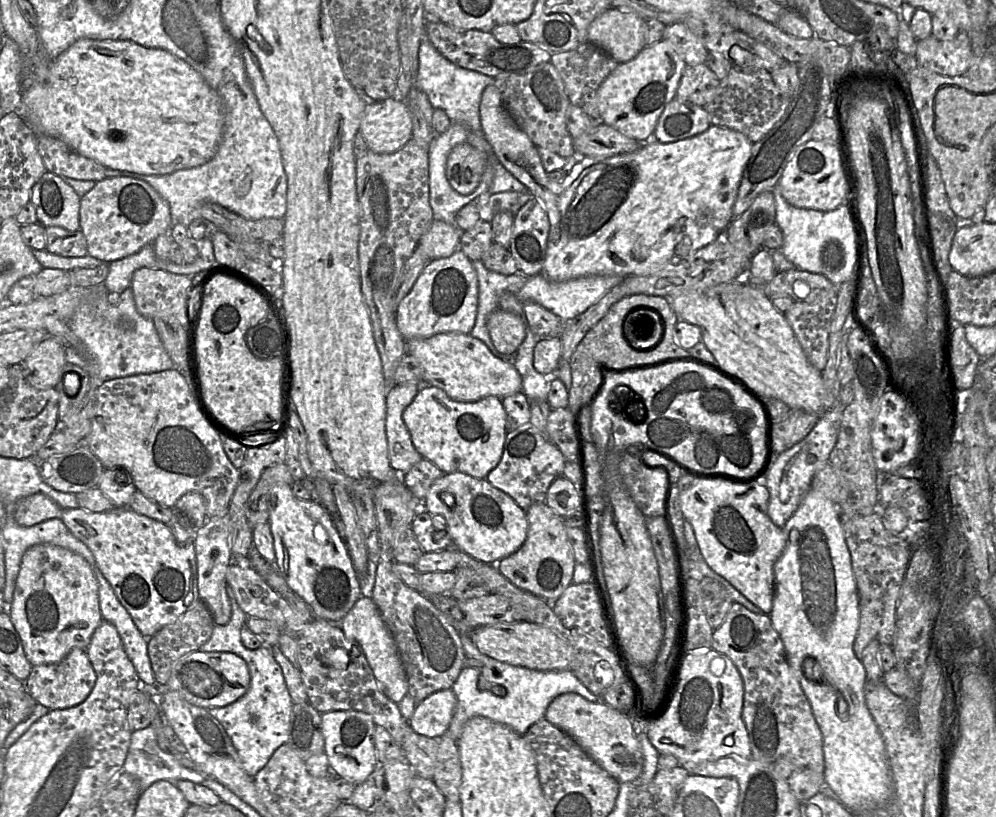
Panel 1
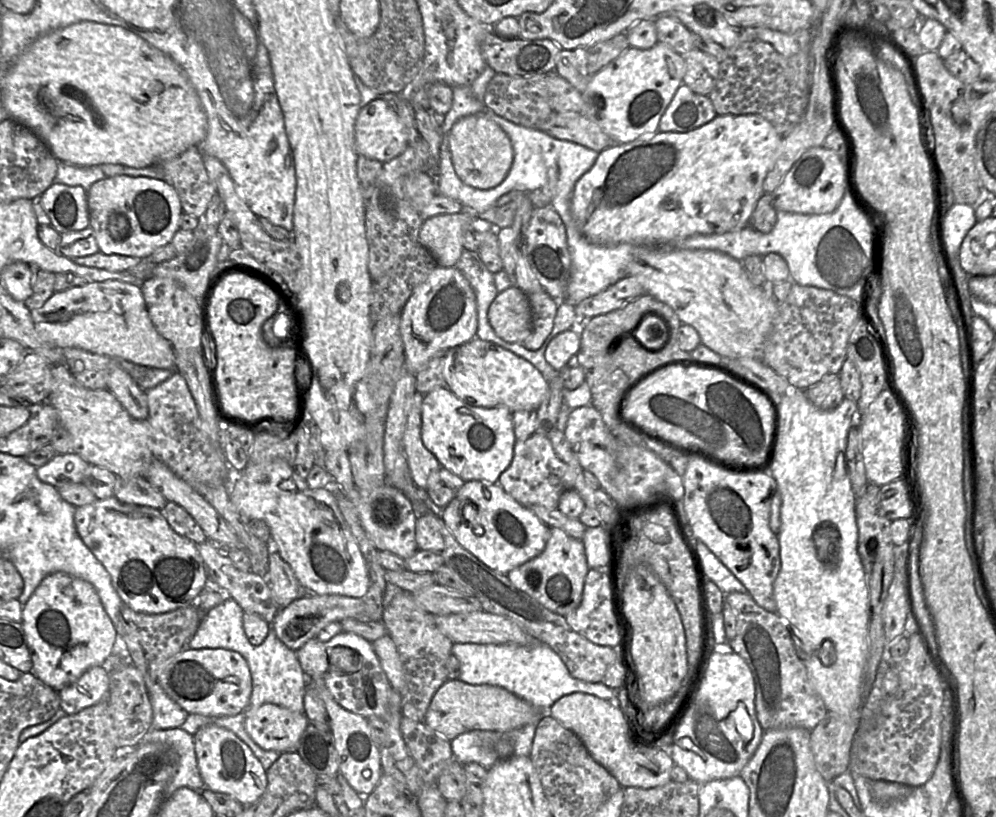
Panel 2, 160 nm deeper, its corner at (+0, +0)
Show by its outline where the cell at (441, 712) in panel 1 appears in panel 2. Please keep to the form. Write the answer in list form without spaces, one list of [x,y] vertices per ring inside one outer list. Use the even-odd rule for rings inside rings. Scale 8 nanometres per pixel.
[[[447,679],[436,691],[423,722],[447,740],[472,730],[510,732],[529,722],[539,722],[549,711],[539,711],[527,701],[508,690],[493,685],[471,685],[460,680]]]

